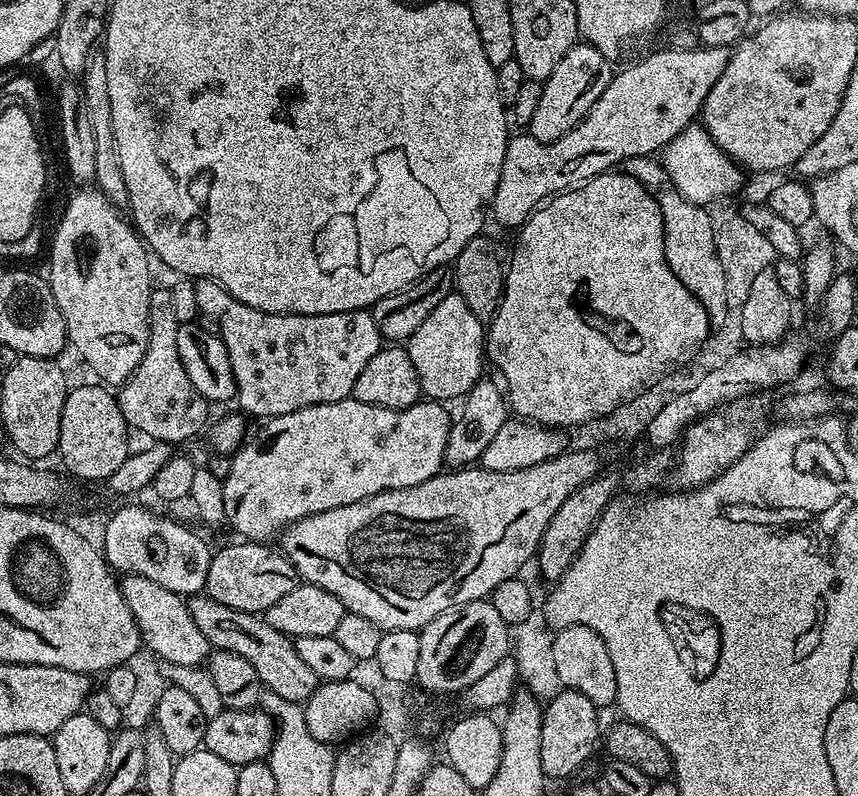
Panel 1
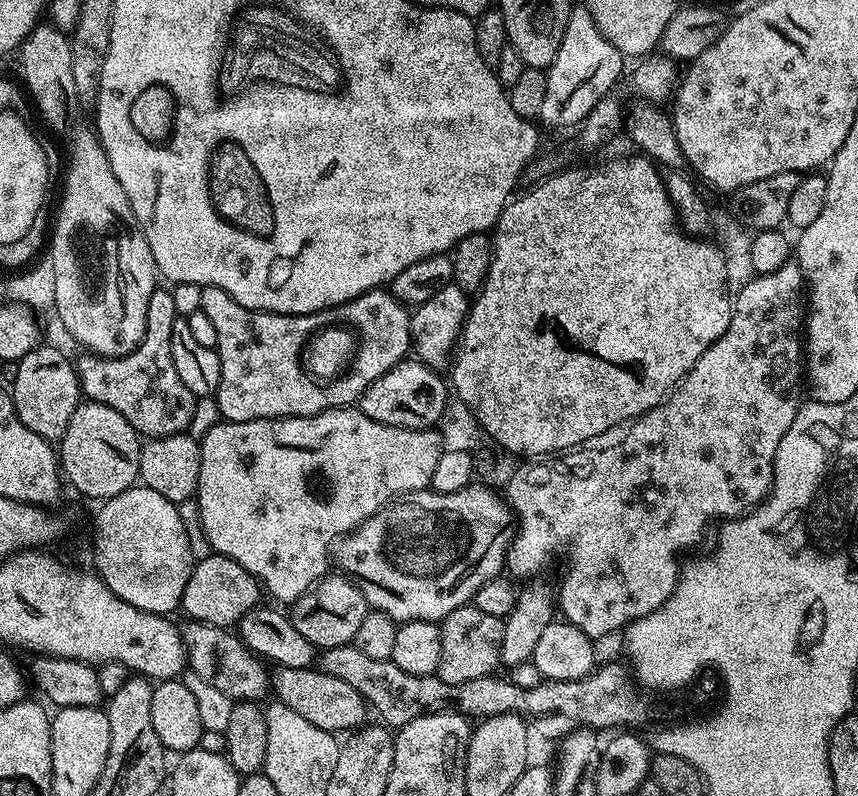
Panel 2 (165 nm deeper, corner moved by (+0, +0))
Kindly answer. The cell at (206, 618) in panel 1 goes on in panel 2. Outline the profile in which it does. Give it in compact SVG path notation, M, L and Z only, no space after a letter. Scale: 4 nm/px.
M319 667L310 668L281 668L275 669L276 674L271 677L270 688L275 699L281 704L290 706L290 710L295 710L301 718L306 718L306 722L314 722L322 730L333 734L347 733L355 730L365 723L364 712L366 705L364 700L342 678L334 678L330 674L321 672Z

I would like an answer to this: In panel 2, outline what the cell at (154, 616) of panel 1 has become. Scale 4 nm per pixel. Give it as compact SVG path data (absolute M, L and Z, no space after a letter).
M188 622L182 628L182 641L186 649L187 667L196 672L198 678L210 682L210 686L222 690L222 694L226 694L232 701L260 702L264 695L269 695L269 672L264 670L261 657L248 649L235 631L213 624Z

